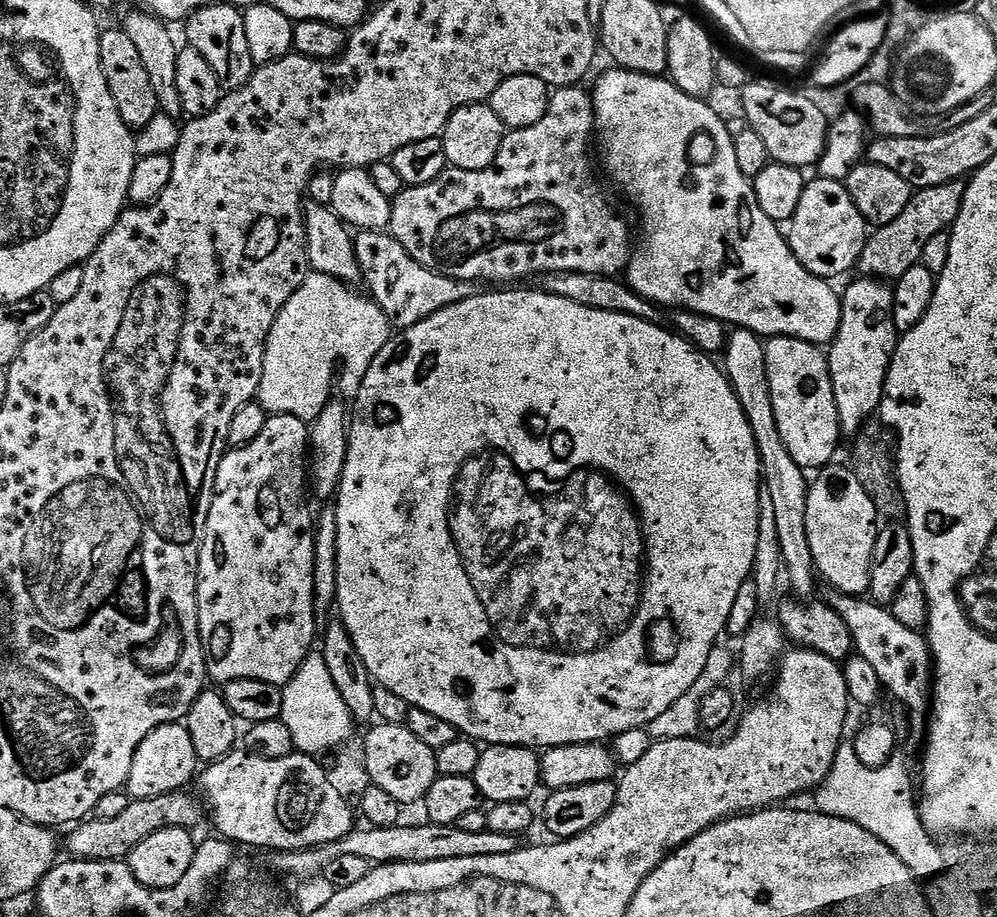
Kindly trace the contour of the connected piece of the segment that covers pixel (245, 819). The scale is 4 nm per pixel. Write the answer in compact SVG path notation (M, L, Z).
M233 750L229 756L211 761L205 767L208 769L199 773L198 784L200 780L199 791L210 813L210 820L216 823L216 828L220 831L217 833L233 845L249 844L252 848L273 848L276 854L339 844L354 831L354 808L348 798L338 794L330 786L328 772L318 761L320 760L315 755L303 754L273 760L258 758L247 750Z

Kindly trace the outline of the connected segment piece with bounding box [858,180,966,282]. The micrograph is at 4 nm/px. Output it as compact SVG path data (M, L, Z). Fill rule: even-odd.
M964 180L946 182L942 186L930 186L913 191L910 202L898 218L889 224L881 224L864 241L864 249L858 261L861 277L875 278L885 282L895 282L914 265L920 263L922 250L934 234L942 234L951 229L952 223L962 210L962 198L966 184Z

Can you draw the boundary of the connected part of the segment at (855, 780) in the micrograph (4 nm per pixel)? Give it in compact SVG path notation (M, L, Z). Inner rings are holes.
M896 751L890 762L881 768L869 768L864 776L839 776L833 774L820 783L815 789L815 811L842 818L846 822L854 822L854 826L862 826L862 830L870 830L878 842L890 846L900 861L916 875L921 882L931 882L941 876L949 867L950 860L944 857L939 848L937 837L926 830L920 817L918 792L914 787L914 776L908 769L908 760L903 751Z

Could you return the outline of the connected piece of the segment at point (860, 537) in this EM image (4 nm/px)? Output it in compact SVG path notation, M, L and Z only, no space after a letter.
M833 462L827 468L819 469L815 476L808 489L808 501L806 502L806 538L810 542L815 571L823 579L825 576L836 587L837 593L863 597L870 586L870 566L878 531L876 507L874 502L870 502L870 494L862 490L862 482L858 482L856 473L851 467L844 465L843 468L840 462Z

